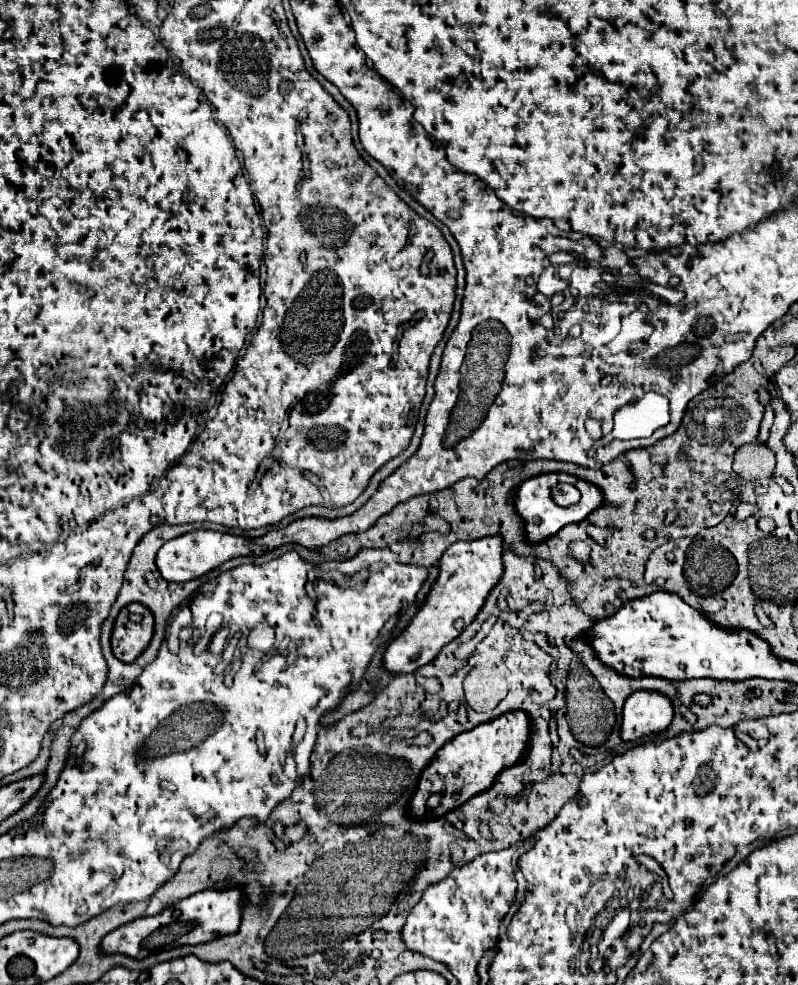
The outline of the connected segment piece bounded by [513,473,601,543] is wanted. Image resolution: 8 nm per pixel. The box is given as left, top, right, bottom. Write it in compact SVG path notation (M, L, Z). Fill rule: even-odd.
M545 473L545 475L537 475L537 477L531 477L527 479L525 483L517 485L515 489L515 499L513 499L513 507L515 507L515 513L521 517L521 521L525 523L525 541L527 543L539 543L543 539L547 539L549 535L555 535L561 527L569 525L569 523L579 523L583 521L593 509L601 507L601 491L587 483L587 481L581 481L573 475L565 475L565 473ZM557 483L571 483L579 489L581 493L581 501L577 505L571 505L571 507L559 507L553 503L551 499L551 487L557 485Z

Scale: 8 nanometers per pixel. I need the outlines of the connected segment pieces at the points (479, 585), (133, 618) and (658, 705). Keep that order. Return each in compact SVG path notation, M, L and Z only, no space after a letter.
M483 537L475 541L453 543L439 559L439 577L433 583L423 607L415 613L403 633L387 647L383 655L383 667L391 675L415 673L437 657L437 653L453 641L479 613L489 591L503 575L503 539Z
M131 603L121 609L115 619L111 649L113 655L123 663L133 663L153 637L153 615L141 603Z
M637 691L625 701L619 735L623 741L637 741L647 735L663 733L671 719L673 705L669 699L655 691Z

